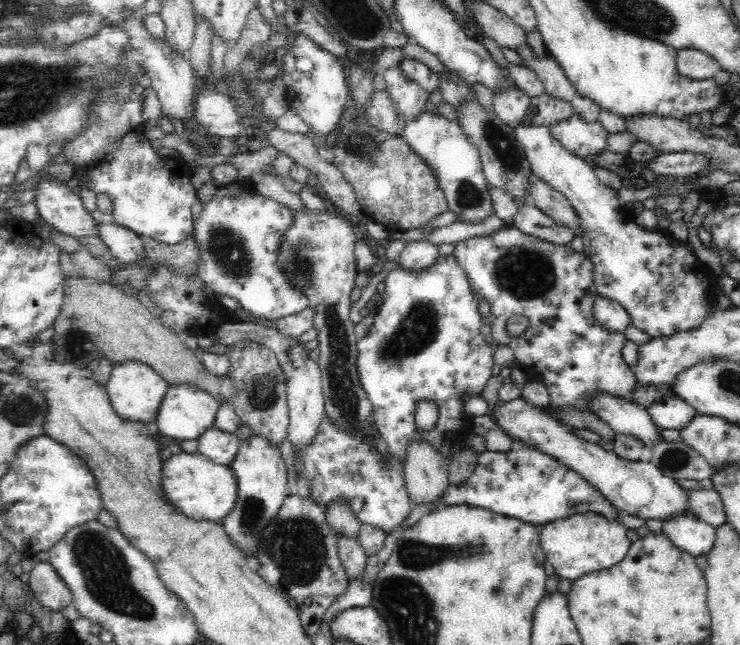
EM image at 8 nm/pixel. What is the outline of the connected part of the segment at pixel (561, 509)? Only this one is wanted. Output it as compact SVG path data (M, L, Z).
M515 447L515 449L506 452L484 452L478 455L478 462L475 472L471 474L464 484L452 484L440 498L439 503L436 501L435 506L421 505L414 506L408 518L402 523L402 528L415 525L418 520L426 514L436 510L436 506L444 504L446 507L459 506L466 504L474 508L484 508L511 519L523 520L524 523L536 524L543 526L552 520L562 519L574 514L581 514L586 511L594 511L608 520L619 520L621 513L616 510L607 499L597 491L587 480L582 479L574 470L567 468L566 465L559 463L554 457L539 452L537 449L529 447Z

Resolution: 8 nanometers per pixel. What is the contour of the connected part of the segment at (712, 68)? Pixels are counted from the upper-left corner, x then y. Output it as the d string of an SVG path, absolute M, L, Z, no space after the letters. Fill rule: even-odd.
M694 49L677 51L677 67L680 74L691 80L707 80L713 78L721 69L708 53Z

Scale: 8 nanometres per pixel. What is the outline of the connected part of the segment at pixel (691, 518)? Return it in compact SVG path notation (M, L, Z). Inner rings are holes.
M690 511L663 521L663 534L673 541L676 548L697 559L702 555L706 557L714 548L716 529Z

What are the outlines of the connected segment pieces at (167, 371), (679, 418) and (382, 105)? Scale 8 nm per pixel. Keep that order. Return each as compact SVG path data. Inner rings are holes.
M66 277L64 280L64 296L63 296L63 303L61 306L61 311L58 313L58 316L54 318L54 322L52 324L53 327L53 335L51 337L51 340L53 341L53 344L56 345L56 352L60 353L56 356L56 360L62 361L64 358L62 356L74 356L74 360L80 360L80 364L82 366L87 366L96 359L106 359L110 361L110 365L112 365L112 368L114 368L114 365L118 365L119 362L124 361L141 361L142 363L146 363L147 365L150 365L166 381L166 384L168 387L172 385L181 385L181 384L187 384L187 385L198 385L200 388L204 389L207 393L211 393L218 401L218 403L230 403L233 407L233 403L231 402L232 397L235 396L235 387L231 386L231 380L229 379L229 375L227 376L218 376L217 374L214 374L213 372L210 372L204 364L202 364L202 361L198 359L198 351L195 351L191 349L190 347L187 347L185 340L180 340L178 338L178 335L175 334L174 331L171 330L171 328L168 328L161 320L158 320L158 318L154 315L154 313L148 311L142 303L140 303L140 300L138 298L135 298L133 295L126 295L124 291L122 291L121 287L114 287L109 282L104 283L98 283L98 281L92 280L89 277Z
M678 395L656 401L650 405L648 412L658 427L679 432L688 428L690 421L697 415L692 405Z
M375 91L374 98L369 102L369 109L366 112L365 122L367 126L374 127L374 131L386 133L402 134L407 123L402 121L402 117L396 114L391 99L387 92Z

